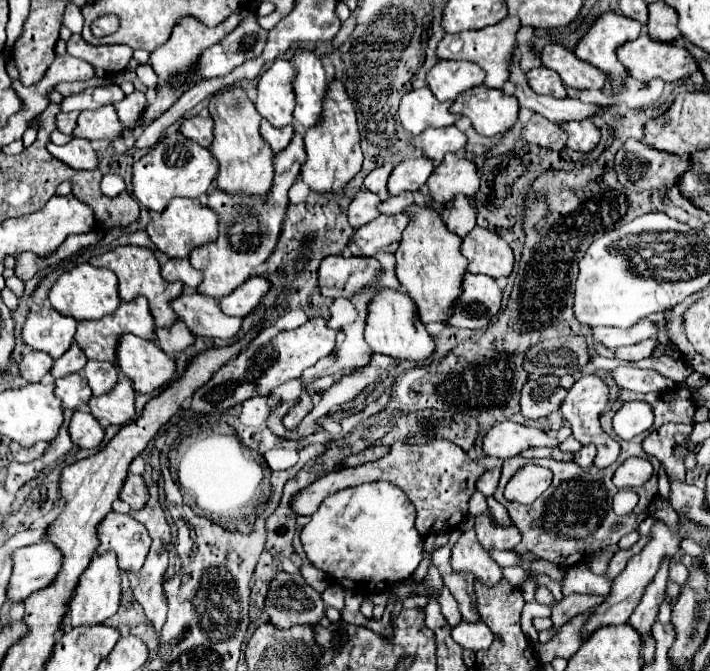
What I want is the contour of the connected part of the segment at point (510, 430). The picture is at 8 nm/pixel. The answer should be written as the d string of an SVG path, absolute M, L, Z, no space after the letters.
M514 421L494 425L484 437L484 451L490 457L510 459L530 447L558 447L558 441L544 429L526 427Z

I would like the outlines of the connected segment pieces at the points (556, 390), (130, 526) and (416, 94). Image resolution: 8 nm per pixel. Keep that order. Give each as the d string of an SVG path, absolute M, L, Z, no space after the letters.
M544 375L540 379L530 379L522 387L520 407L526 419L542 419L558 411L566 397L566 389L560 387L554 375Z
M108 513L98 527L98 553L114 551L120 573L138 573L150 549L148 531L130 515Z
M426 87L414 89L400 101L400 123L412 135L420 135L428 127L450 127L458 121L458 117L450 113L450 105L452 103L440 103Z

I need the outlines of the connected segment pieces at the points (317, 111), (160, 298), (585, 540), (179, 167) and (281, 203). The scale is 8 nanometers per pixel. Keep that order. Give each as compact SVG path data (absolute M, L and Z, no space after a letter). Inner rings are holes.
M300 51L292 59L298 75L294 79L296 109L294 119L302 127L314 127L322 119L322 105L328 93L328 81L318 57L310 51Z
M132 245L116 247L116 249L112 249L112 251L104 253L104 255L92 257L90 263L94 267L106 267L112 273L116 273L118 283L120 283L122 301L134 301L138 295L146 297L148 303L150 303L150 311L152 311L152 317L156 321L156 327L164 327L166 329L166 327L170 327L170 325L174 325L178 321L178 315L172 311L172 301L182 295L184 285L180 285L178 281L176 283L164 281L164 277L160 275L160 263L158 263L156 255L150 249L132 247Z
M616 401L610 403L610 411L606 411L600 417L600 423L602 423L602 429L608 431L620 443L620 447L622 447L622 453L620 453L616 465L610 465L608 469L596 469L594 465L588 467L588 469L582 469L574 461L560 463L560 461L552 461L552 459L534 459L532 463L548 467L554 473L554 479L552 479L552 485L530 505L508 501L504 497L504 489L502 491L496 489L494 499L498 499L508 509L510 517L514 519L516 527L522 533L522 541L514 549L516 553L532 551L538 559L552 561L554 565L560 565L560 567L570 567L570 565L576 565L576 563L582 563L584 559L588 559L598 547L618 545L620 537L624 537L630 531L636 531L638 525L648 517L648 505L658 495L658 477L660 477L658 473L660 473L660 465L662 463L656 457L650 457L650 455L644 453L642 441L644 441L646 433L642 433L642 435L638 435L638 437L634 437L630 441L622 441L620 437L616 437L616 433L612 431L612 417L614 417L614 413L616 413ZM628 457L644 457L644 459L648 459L654 465L654 475L652 475L652 479L646 485L636 487L636 493L640 497L636 509L630 515L618 517L612 511L612 499L614 499L614 495L618 491L614 487L614 483L612 483L612 475ZM614 523L620 523L622 529L612 531Z
M172 133L164 137L150 153L146 153L140 161L134 163L134 191L132 195L144 207L162 213L170 199L174 197L200 197L208 191L212 181L218 177L218 161L212 153L194 141L186 139L180 133Z
M296 131L292 145L288 145L284 153L276 155L276 185L272 197L268 197L266 207L256 205L256 201L248 201L246 197L244 201L236 201L236 197L228 197L228 193L220 193L220 191L208 195L208 207L214 209L220 217L220 237L208 245L196 247L190 253L190 263L204 273L204 281L196 289L198 293L208 297L226 297L232 291L236 291L254 273L254 269L270 257L270 253L278 243L282 217L288 205L288 189L298 177L304 157L306 153L304 153L302 135Z

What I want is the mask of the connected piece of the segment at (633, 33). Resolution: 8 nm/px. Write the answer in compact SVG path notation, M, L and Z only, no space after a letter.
M604 13L604 15L588 29L588 33L580 39L580 43L578 43L576 49L574 49L574 53L576 53L578 59L594 65L594 67L597 67L606 75L612 77L612 93L614 93L614 95L624 87L626 79L630 77L630 75L628 75L628 69L624 69L624 65L618 61L616 49L618 49L620 45L624 45L626 41L632 41L632 39L640 37L640 29L642 29L642 25L636 23L636 21L632 21L632 19L626 19L626 17L618 15L618 13Z

